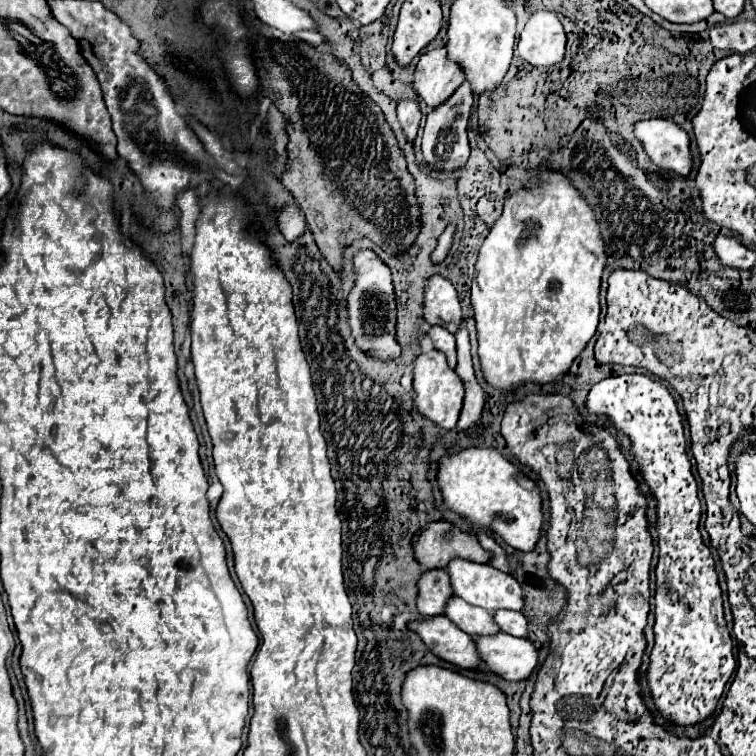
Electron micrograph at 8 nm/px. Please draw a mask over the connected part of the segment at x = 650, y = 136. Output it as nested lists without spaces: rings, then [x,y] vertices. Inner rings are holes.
[[[654,118],[638,122],[634,130],[654,164],[668,168],[678,176],[688,176],[692,172],[690,136],[684,128],[672,120]]]

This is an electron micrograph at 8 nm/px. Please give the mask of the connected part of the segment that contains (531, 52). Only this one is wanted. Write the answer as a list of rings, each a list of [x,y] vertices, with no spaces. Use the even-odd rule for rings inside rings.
[[[538,10],[534,12],[518,42],[518,52],[522,60],[532,66],[552,66],[564,58],[566,34],[554,12]]]

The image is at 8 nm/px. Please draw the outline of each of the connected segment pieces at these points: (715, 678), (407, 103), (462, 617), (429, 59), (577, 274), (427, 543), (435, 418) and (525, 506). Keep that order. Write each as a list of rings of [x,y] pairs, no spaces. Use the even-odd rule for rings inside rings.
[[[624,374],[612,376],[592,386],[586,402],[588,412],[608,416],[616,430],[630,436],[632,452],[636,462],[640,464],[642,476],[650,490],[658,500],[658,534],[660,534],[660,560],[656,566],[656,624],[654,634],[656,642],[650,654],[648,668],[648,686],[654,698],[658,712],[676,724],[696,724],[714,714],[714,708],[724,692],[724,686],[734,672],[734,656],[732,656],[732,638],[726,628],[724,610],[722,610],[722,590],[718,584],[718,574],[714,568],[714,558],[708,546],[702,540],[698,530],[700,522],[700,498],[696,480],[692,476],[692,464],[686,454],[686,438],[684,424],[678,412],[676,400],[672,394],[656,380],[644,374]]]
[[[400,100],[398,102],[398,120],[404,128],[404,134],[408,136],[408,140],[416,138],[418,126],[420,126],[420,104],[418,100]]]
[[[454,596],[454,600],[450,600],[450,604],[446,606],[446,616],[470,636],[492,636],[500,632],[490,612],[486,612],[484,608],[474,608],[458,596]]]
[[[434,48],[420,56],[414,76],[414,90],[428,108],[446,102],[464,82],[462,66],[448,60],[446,48]]]
[[[546,168],[540,172],[540,176],[542,178],[536,180],[530,188],[522,188],[516,194],[512,194],[510,198],[506,198],[502,216],[490,228],[490,234],[486,236],[484,244],[480,246],[480,254],[478,254],[478,262],[476,262],[476,276],[472,280],[472,308],[474,308],[474,318],[476,318],[476,330],[478,330],[478,344],[480,344],[478,356],[480,356],[482,372],[484,372],[484,378],[488,380],[488,384],[492,384],[494,388],[500,388],[500,390],[518,386],[524,380],[546,384],[546,382],[554,382],[554,380],[562,378],[570,370],[570,364],[574,362],[574,358],[584,350],[588,340],[594,336],[598,318],[600,318],[598,294],[600,294],[602,270],[606,264],[606,252],[604,252],[604,240],[602,240],[602,234],[598,228],[598,222],[594,218],[594,212],[592,212],[590,204],[584,200],[584,196],[578,192],[578,188],[570,182],[570,178],[564,176],[560,170]]]
[[[446,520],[430,522],[414,538],[414,554],[424,570],[446,568],[454,558],[480,564],[488,564],[492,558],[492,554],[480,546],[476,534],[462,532],[458,526]]]
[[[430,350],[414,360],[414,390],[416,390],[414,404],[420,412],[424,412],[426,418],[430,418],[434,424],[446,430],[452,430],[456,426],[462,410],[464,386],[458,374],[446,364],[446,356],[442,352]]]
[[[470,448],[452,458],[444,456],[438,470],[438,486],[446,508],[468,518],[474,526],[494,530],[512,548],[532,552],[540,540],[544,512],[538,486],[524,482],[526,476],[496,448]]]

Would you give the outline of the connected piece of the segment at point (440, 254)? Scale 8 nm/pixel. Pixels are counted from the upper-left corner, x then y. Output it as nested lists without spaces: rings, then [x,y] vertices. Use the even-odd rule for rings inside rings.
[[[448,224],[446,230],[442,232],[442,236],[438,238],[438,244],[432,252],[432,264],[440,264],[446,260],[450,248],[452,248],[452,240],[454,240],[454,232],[456,232],[456,224]]]

